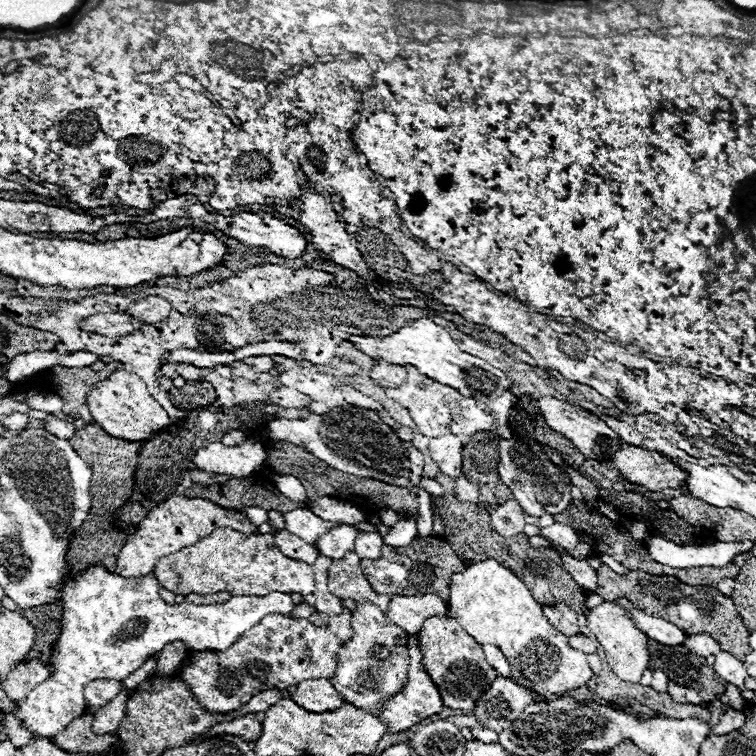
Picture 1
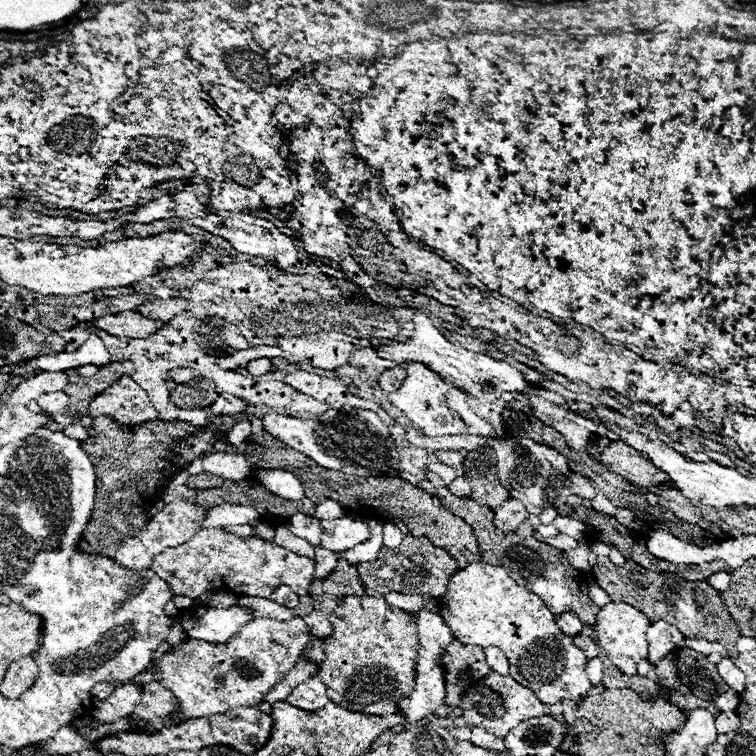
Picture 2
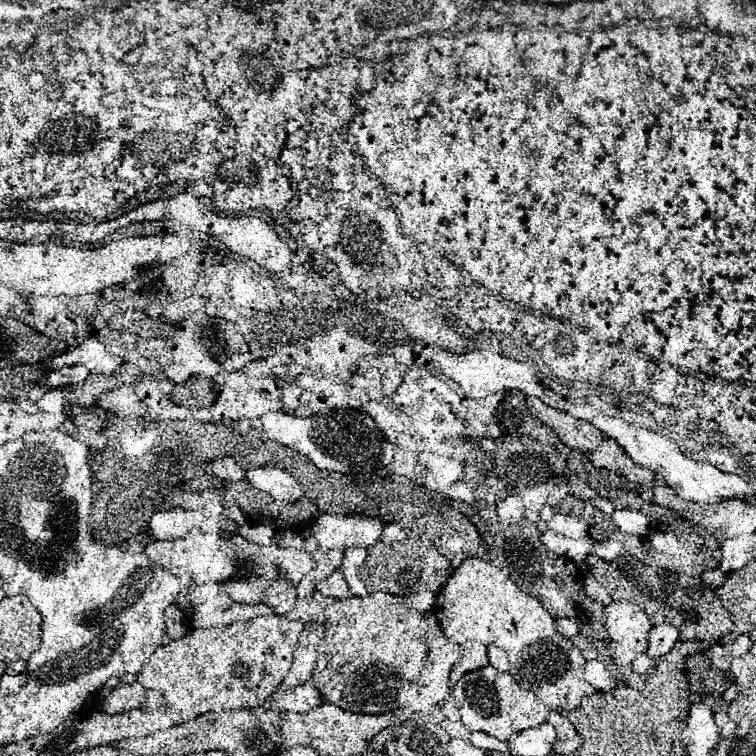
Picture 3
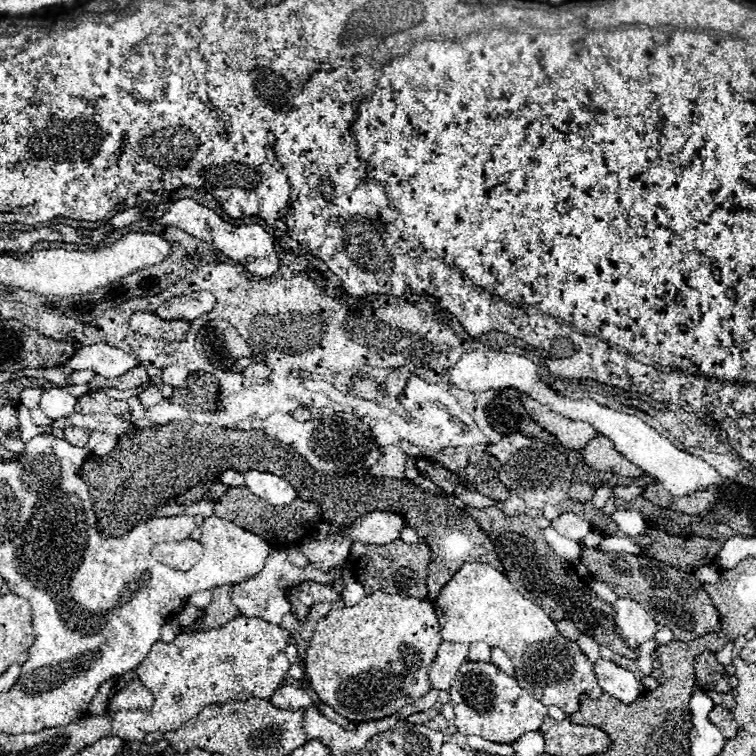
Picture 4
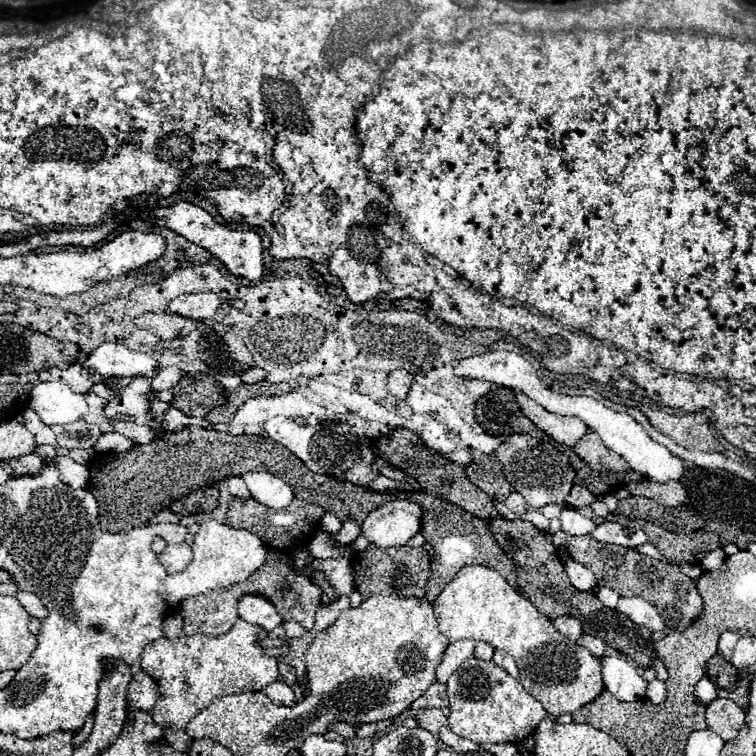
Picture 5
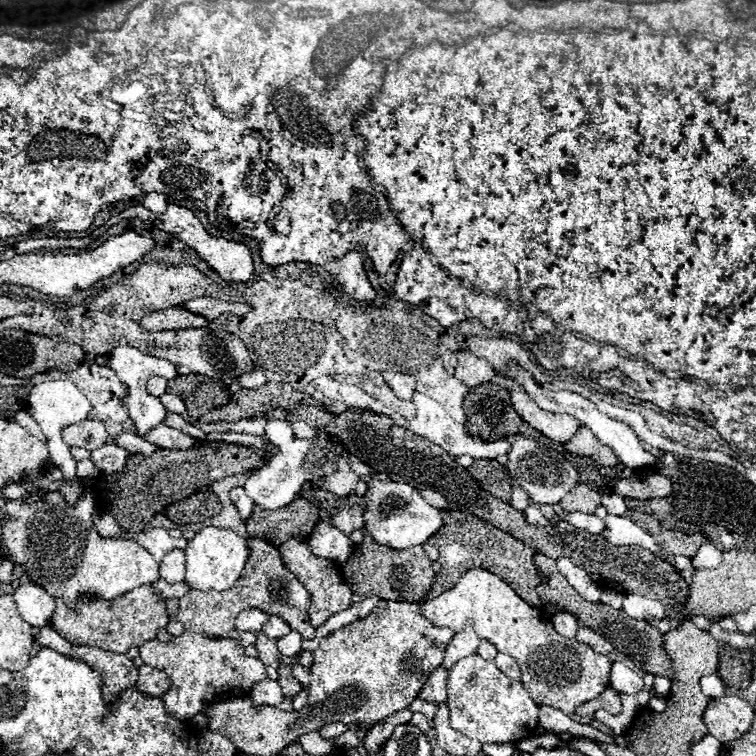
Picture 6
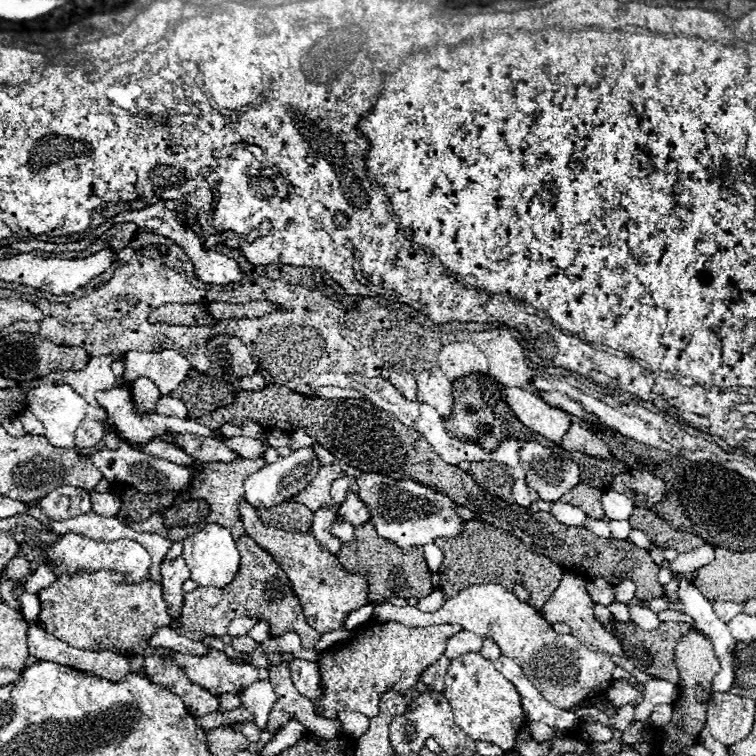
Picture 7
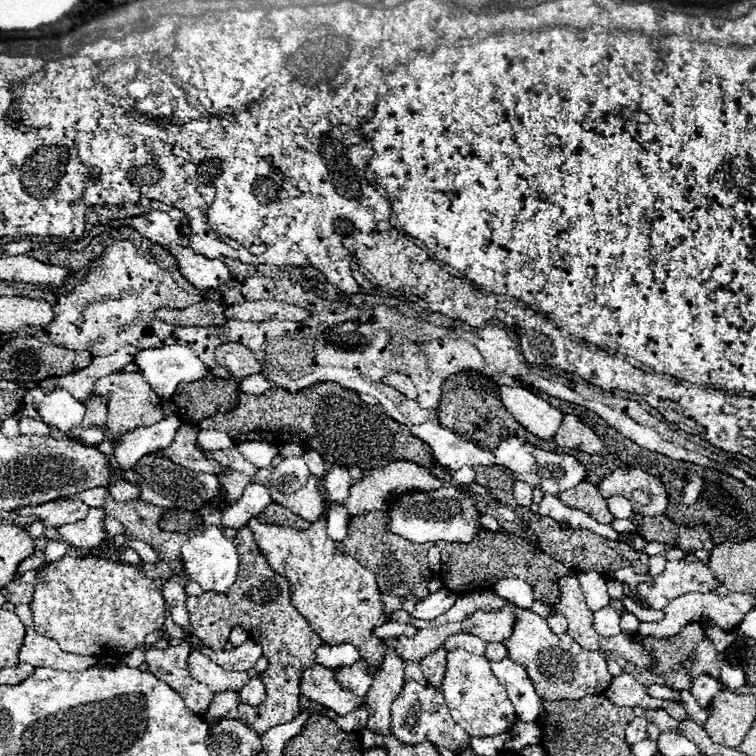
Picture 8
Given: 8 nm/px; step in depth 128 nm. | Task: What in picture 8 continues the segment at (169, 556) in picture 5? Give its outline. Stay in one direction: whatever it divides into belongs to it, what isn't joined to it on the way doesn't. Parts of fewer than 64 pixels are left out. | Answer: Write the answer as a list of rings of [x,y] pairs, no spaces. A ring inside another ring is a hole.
[[[174,574],[172,580],[168,580],[164,586],[162,586],[162,596],[164,596],[164,602],[168,606],[168,612],[172,616],[172,620],[186,630],[186,636],[192,636],[190,632],[190,620],[188,620],[188,610],[186,610],[186,592],[182,588],[182,580],[184,580],[184,574]]]

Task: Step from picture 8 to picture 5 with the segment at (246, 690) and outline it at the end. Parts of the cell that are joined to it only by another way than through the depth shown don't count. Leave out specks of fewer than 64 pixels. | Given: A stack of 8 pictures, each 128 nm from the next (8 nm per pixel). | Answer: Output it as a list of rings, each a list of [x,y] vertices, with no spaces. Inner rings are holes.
[[[272,682],[270,686],[264,686],[262,694],[268,696],[278,706],[292,706],[296,702],[294,692],[286,682]]]

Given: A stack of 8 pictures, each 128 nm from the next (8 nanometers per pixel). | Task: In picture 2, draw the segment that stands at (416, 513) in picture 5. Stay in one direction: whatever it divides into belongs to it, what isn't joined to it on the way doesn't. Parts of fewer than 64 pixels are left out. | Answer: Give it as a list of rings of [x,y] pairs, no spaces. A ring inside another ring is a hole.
[[[342,516],[334,520],[320,520],[322,534],[320,534],[320,546],[328,550],[350,550],[356,544],[362,544],[370,538],[370,528],[362,520],[354,520],[352,516]]]

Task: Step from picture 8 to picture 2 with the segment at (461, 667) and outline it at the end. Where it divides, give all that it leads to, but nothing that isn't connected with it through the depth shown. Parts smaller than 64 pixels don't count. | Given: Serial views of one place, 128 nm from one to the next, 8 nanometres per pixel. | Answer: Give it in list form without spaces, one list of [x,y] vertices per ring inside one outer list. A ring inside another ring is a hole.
[[[498,672],[484,676],[472,688],[468,688],[464,692],[464,698],[460,698],[460,706],[462,706],[462,718],[466,720],[468,726],[484,728],[498,738],[504,738],[512,728],[520,726],[524,718],[536,718],[540,714],[546,714],[544,704],[536,698],[532,690],[518,684],[510,674],[502,676]]]

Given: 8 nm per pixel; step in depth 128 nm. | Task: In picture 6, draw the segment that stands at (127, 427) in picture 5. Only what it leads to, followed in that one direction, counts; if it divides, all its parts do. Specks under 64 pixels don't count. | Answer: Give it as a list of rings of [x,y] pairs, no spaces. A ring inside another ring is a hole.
[[[160,424],[160,426],[154,426],[148,434],[146,434],[148,442],[156,444],[156,446],[176,446],[178,450],[186,450],[188,446],[194,446],[196,444],[196,438],[176,430],[176,428],[170,428],[166,424]]]

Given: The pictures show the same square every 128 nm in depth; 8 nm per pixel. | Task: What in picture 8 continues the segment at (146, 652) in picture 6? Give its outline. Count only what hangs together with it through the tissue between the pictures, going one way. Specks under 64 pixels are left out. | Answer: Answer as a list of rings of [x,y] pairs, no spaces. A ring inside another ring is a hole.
[[[200,650],[190,652],[188,656],[188,670],[192,678],[198,678],[204,682],[212,692],[226,692],[234,690],[238,692],[250,678],[246,672],[228,672],[220,668],[216,662],[212,662],[208,656],[204,656]]]

